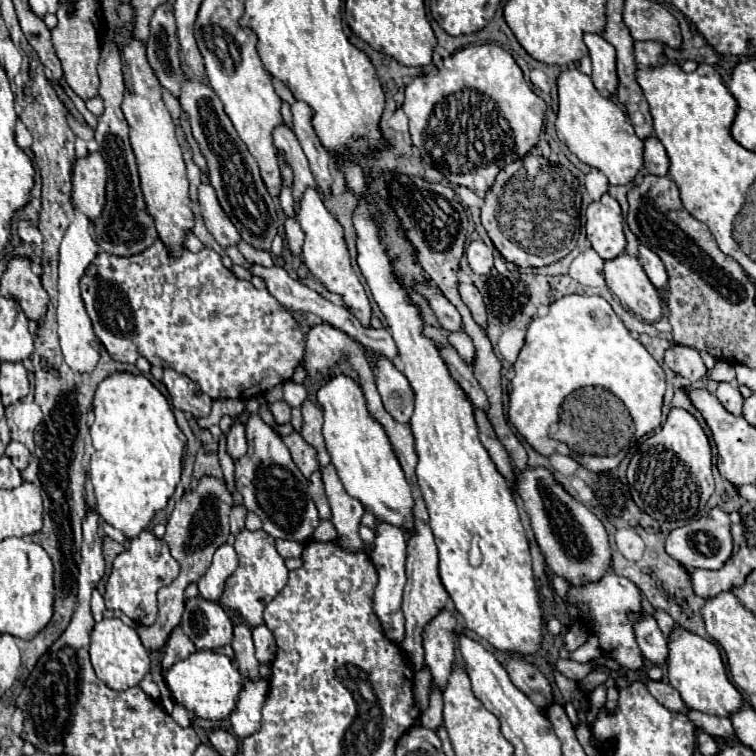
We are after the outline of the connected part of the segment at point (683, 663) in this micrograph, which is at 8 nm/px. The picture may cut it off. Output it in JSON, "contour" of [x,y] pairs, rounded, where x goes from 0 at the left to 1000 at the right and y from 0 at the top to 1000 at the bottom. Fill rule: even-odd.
{"contour":[[[894,827],[884,843],[884,869],[886,872],[881,874],[881,896],[910,935],[923,938],[926,943],[963,948],[966,940],[974,940],[981,933],[981,919],[963,901],[950,856],[937,845],[923,843],[921,837],[913,837],[913,832],[902,832],[899,827]]]}

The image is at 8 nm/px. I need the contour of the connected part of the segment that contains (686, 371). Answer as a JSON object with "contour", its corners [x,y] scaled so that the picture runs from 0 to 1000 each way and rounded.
{"contour":[[[889,456],[881,470],[878,470],[878,480],[897,496],[902,496],[905,501],[910,501],[913,507],[923,507],[926,501],[934,499],[934,485],[931,478],[926,472],[926,467],[915,459],[905,459],[905,456]]]}

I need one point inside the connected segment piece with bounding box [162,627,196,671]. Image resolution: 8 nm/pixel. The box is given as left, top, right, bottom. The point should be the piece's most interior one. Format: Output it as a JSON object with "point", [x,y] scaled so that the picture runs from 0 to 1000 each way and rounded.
{"point":[237,854]}

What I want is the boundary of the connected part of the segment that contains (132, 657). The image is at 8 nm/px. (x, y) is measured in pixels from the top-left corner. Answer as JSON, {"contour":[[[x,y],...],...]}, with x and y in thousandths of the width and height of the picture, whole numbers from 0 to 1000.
{"contour":[[[135,819],[132,824],[124,827],[122,851],[119,851],[119,872],[122,872],[122,882],[130,898],[153,914],[180,909],[198,888],[198,869],[183,837],[167,824],[161,824],[159,819]]]}

